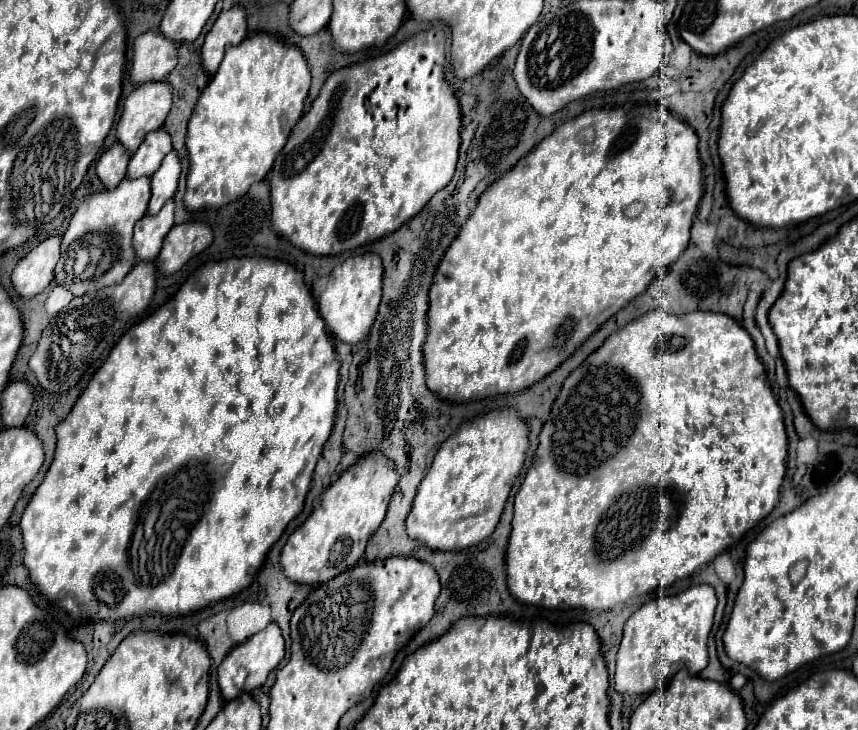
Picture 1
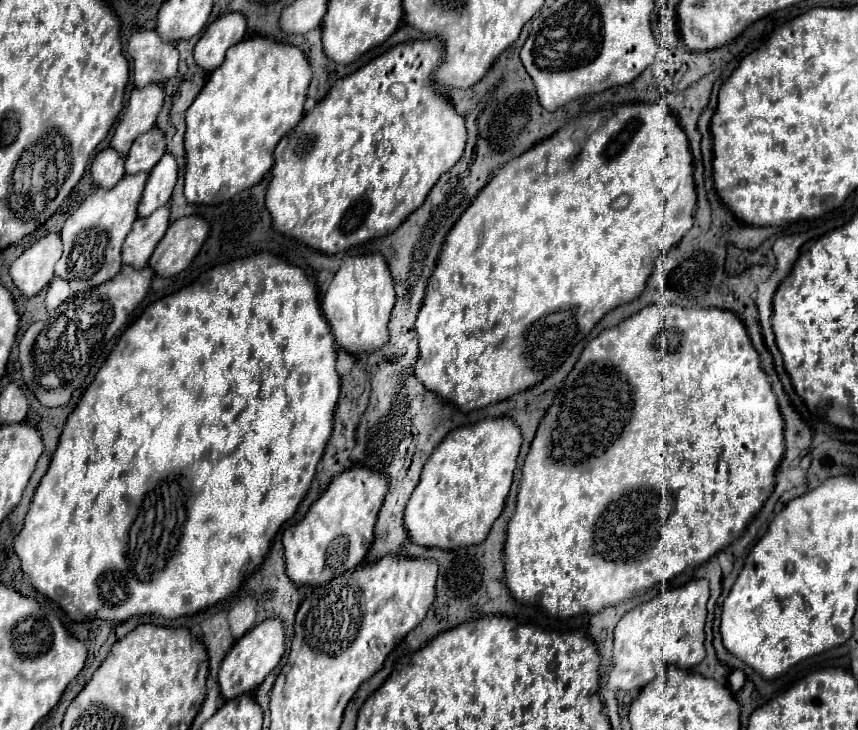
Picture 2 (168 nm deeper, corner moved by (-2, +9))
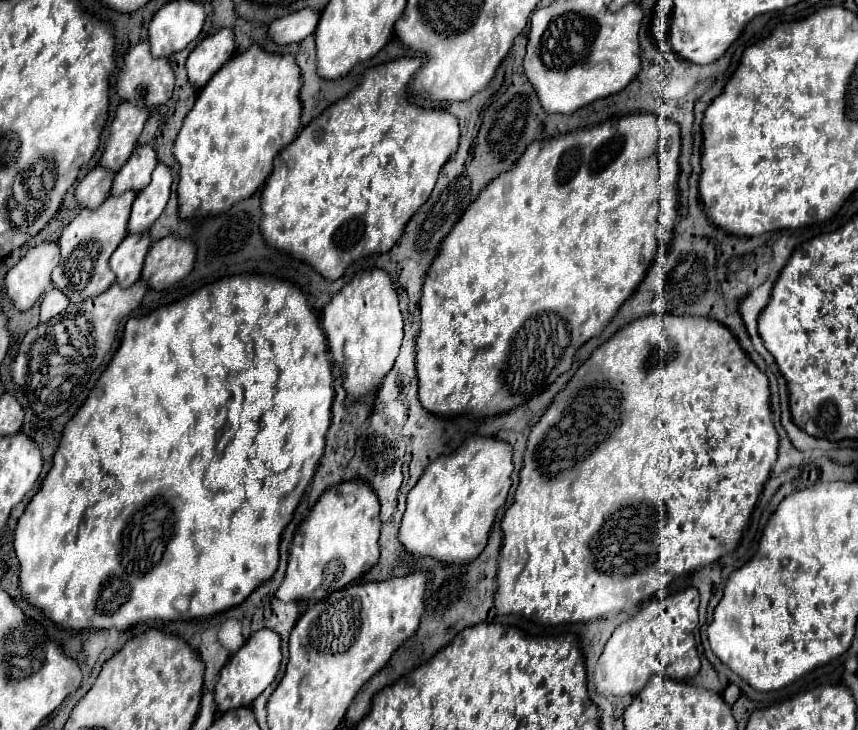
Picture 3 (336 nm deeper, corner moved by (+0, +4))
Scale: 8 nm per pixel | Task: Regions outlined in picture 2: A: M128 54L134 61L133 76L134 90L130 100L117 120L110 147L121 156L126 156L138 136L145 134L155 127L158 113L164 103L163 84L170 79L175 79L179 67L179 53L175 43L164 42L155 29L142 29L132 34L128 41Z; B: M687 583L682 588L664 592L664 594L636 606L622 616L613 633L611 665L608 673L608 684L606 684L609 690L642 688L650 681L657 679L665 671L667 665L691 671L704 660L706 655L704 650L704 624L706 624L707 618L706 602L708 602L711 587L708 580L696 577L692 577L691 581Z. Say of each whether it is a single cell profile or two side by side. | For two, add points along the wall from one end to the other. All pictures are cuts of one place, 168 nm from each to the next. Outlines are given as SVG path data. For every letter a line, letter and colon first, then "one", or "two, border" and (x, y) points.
A: two, border (162, 85), (159, 83), (149, 83), (144, 87), (135, 87)
B: one

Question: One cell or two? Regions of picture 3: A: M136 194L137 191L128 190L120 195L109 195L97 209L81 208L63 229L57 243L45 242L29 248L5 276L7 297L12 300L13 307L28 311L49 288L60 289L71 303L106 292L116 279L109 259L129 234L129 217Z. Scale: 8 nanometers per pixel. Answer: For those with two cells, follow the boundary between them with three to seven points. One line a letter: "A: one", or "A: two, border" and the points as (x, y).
A: two, border (56, 244), (59, 246), (60, 254), (59, 260), (50, 273), (53, 287)

